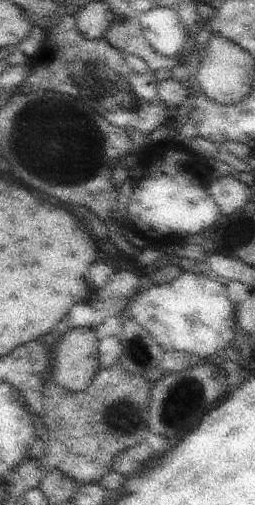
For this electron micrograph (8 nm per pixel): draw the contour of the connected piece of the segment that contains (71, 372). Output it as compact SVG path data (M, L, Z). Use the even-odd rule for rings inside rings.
M76 327L59 336L52 347L49 376L65 389L85 389L98 368L98 341L93 328Z

